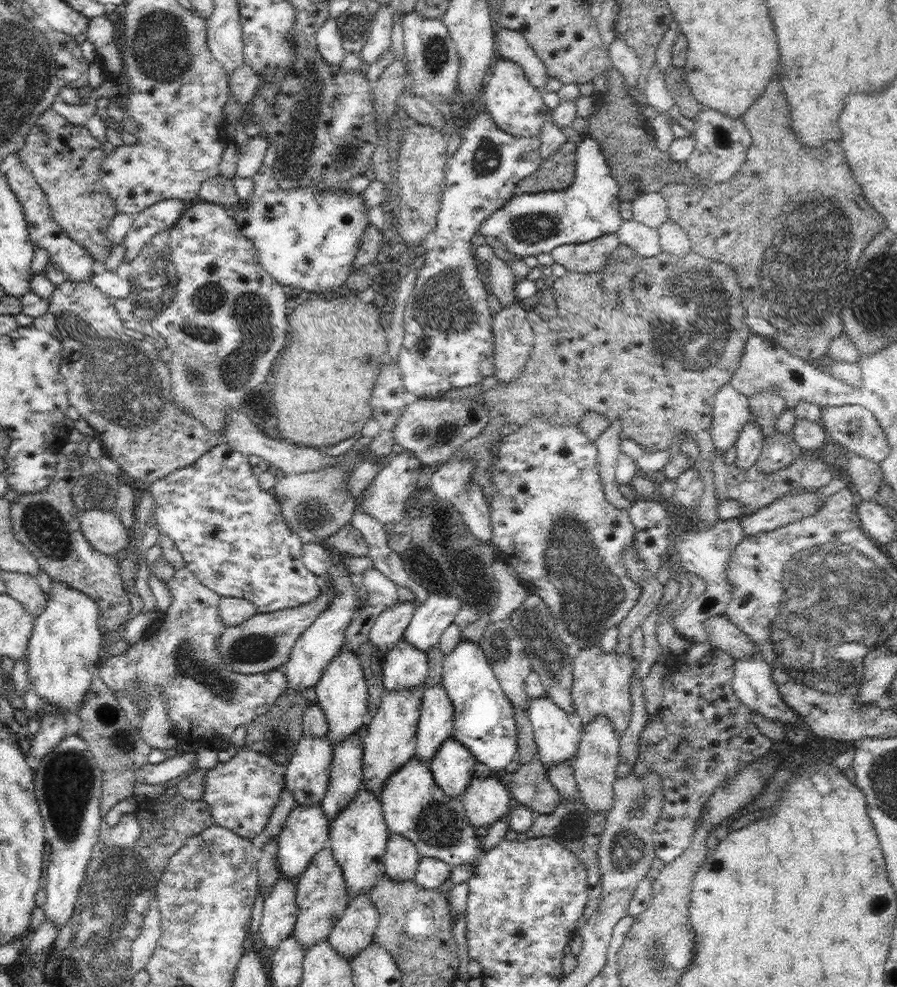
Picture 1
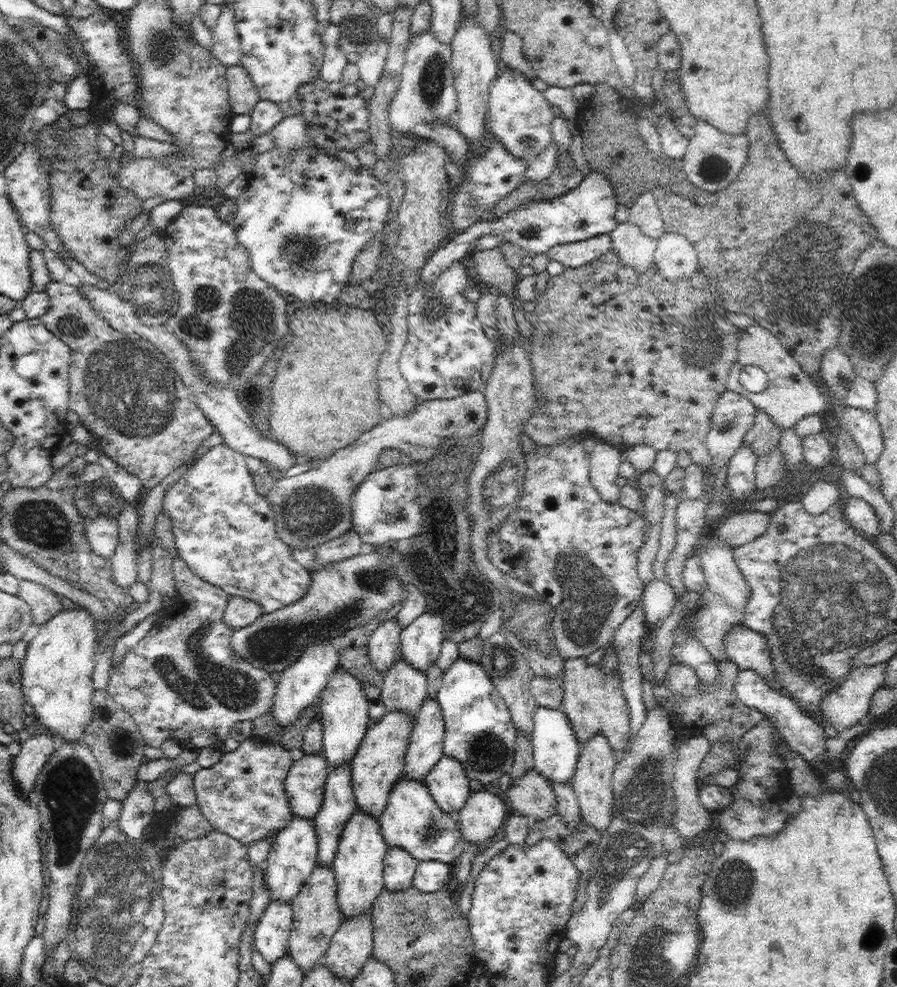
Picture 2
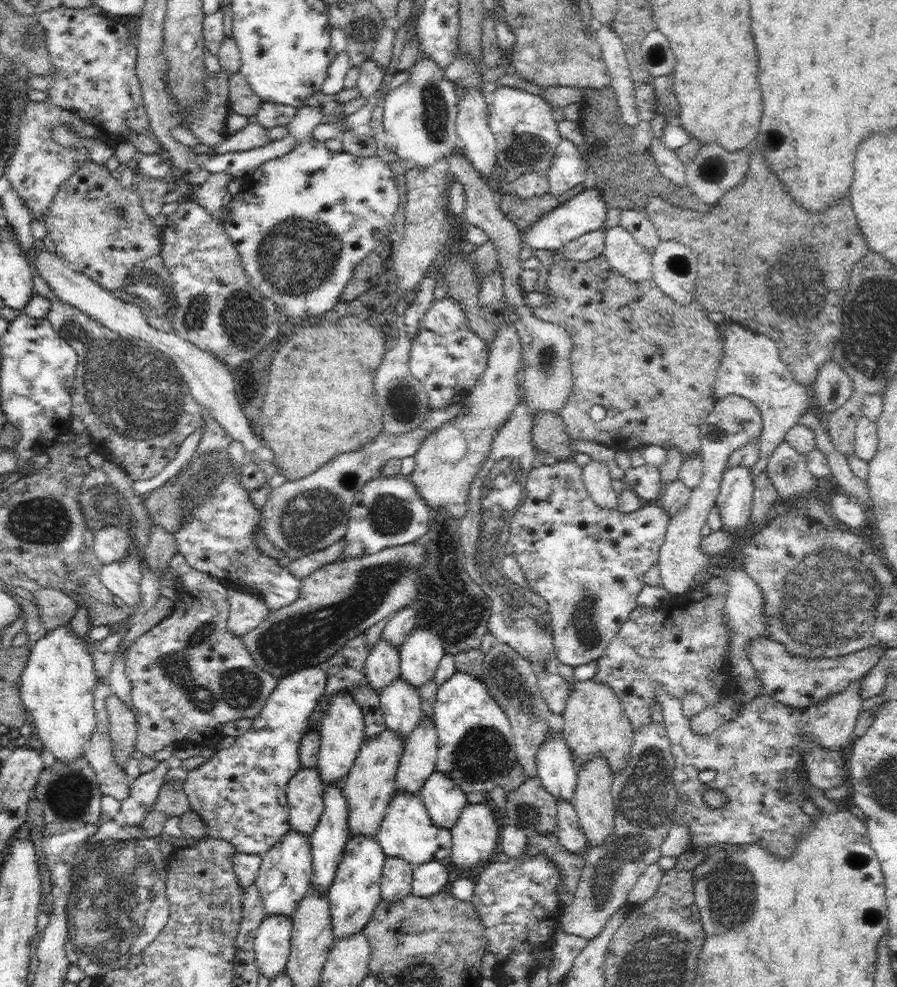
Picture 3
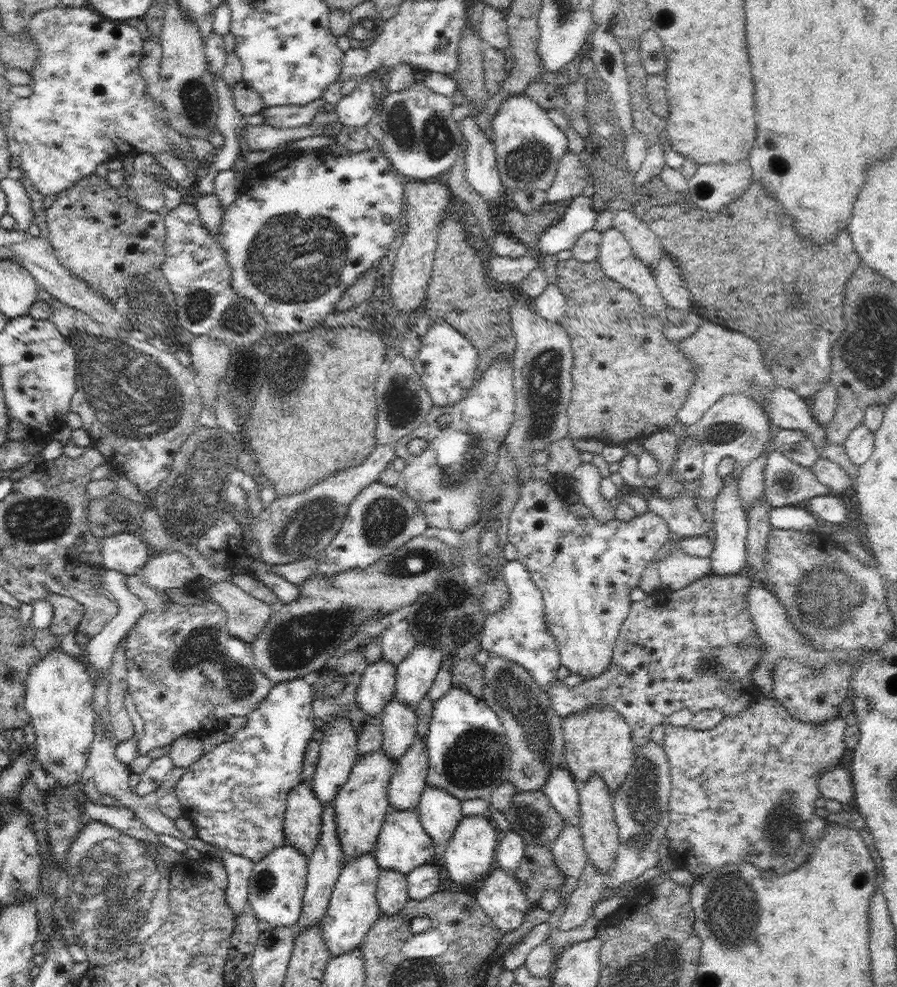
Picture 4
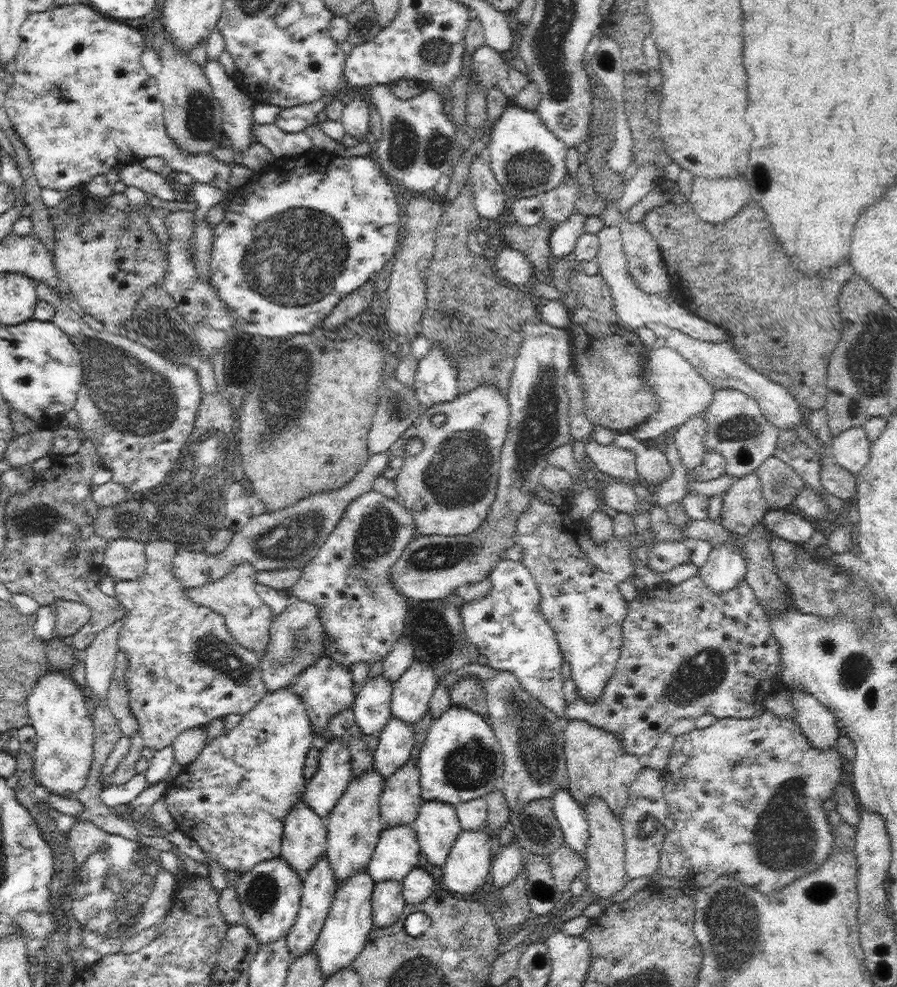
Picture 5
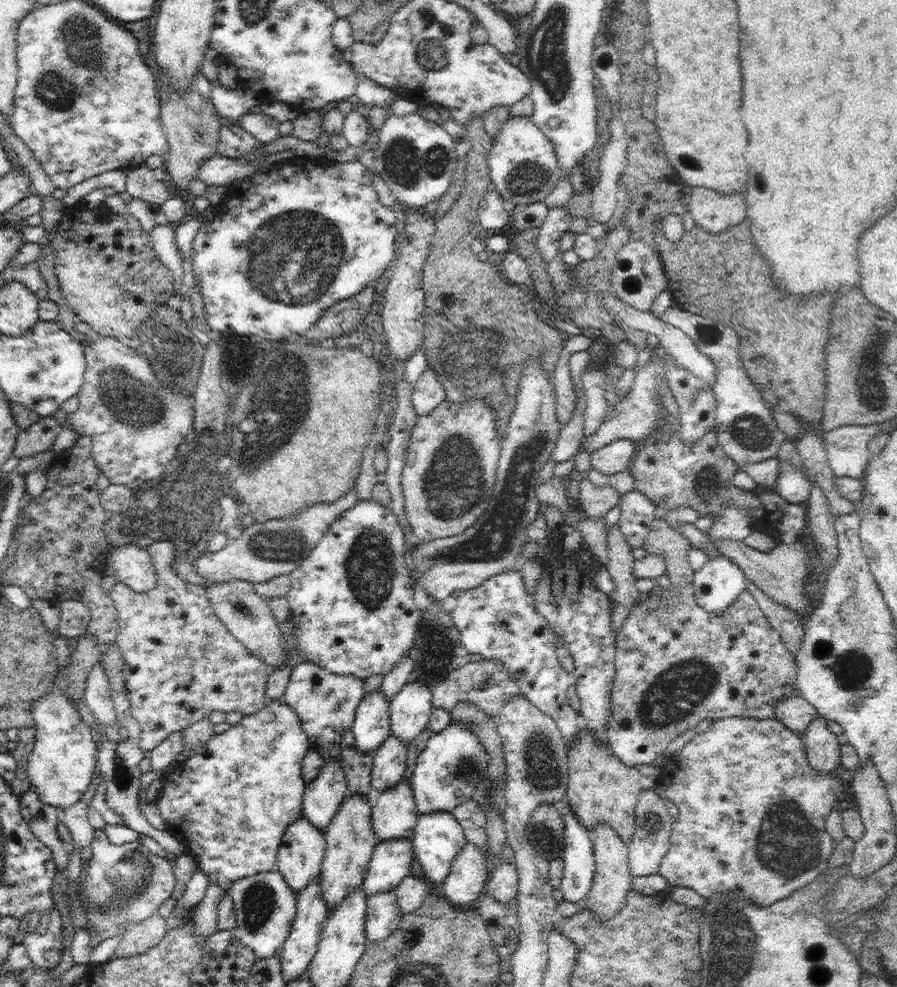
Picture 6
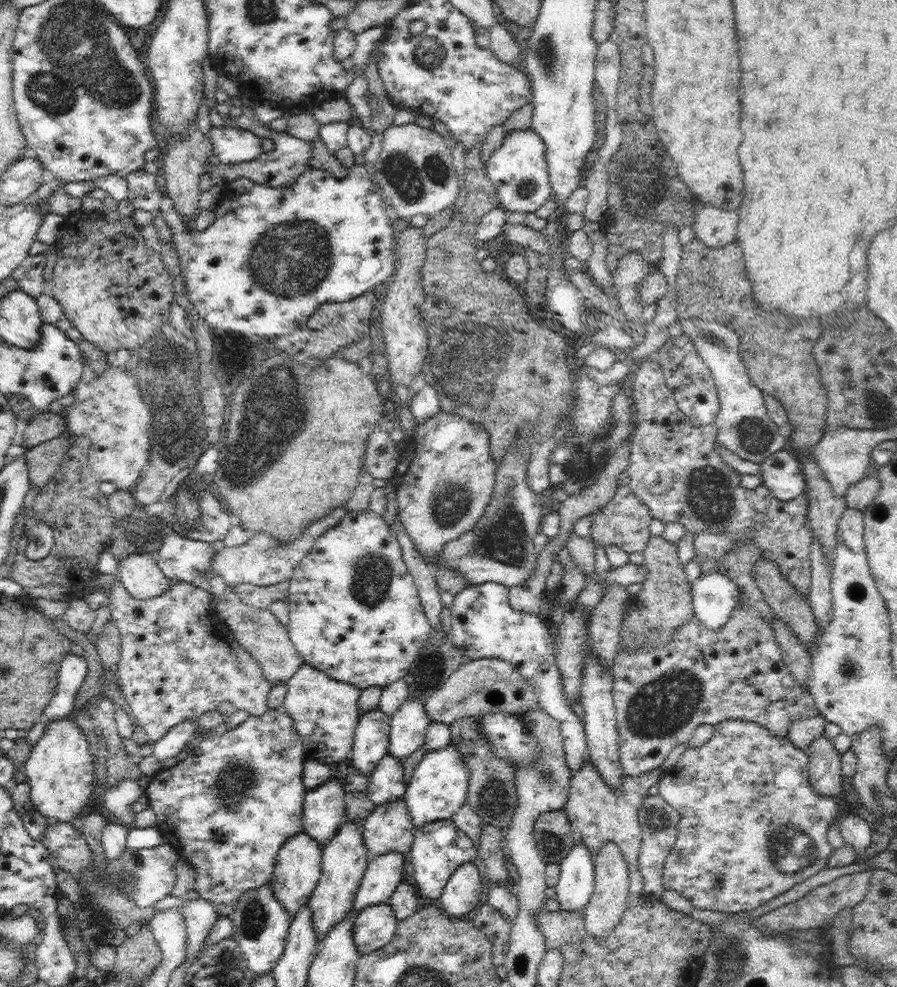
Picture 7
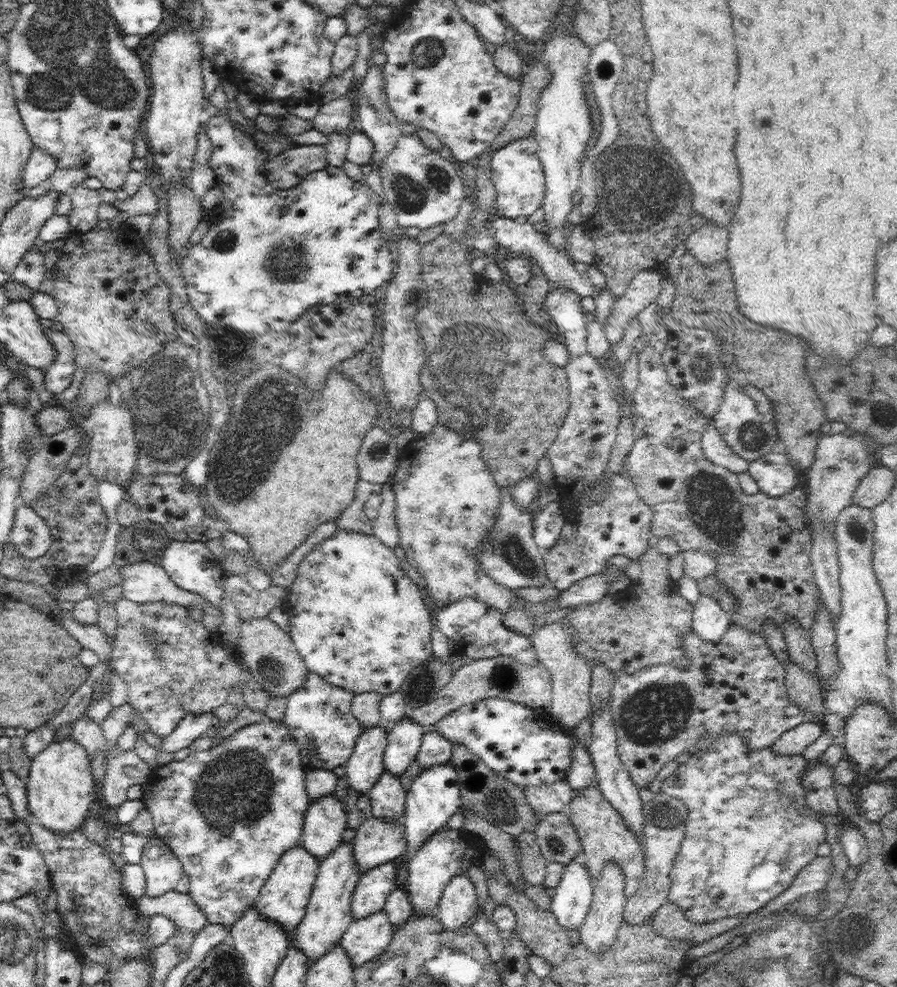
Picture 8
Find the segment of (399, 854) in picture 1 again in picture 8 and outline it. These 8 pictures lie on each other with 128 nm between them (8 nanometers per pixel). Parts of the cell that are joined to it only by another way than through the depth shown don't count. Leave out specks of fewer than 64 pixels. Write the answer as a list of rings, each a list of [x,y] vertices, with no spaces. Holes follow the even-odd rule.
[[[384,909],[364,918],[353,919],[340,941],[350,957],[352,968],[368,963],[383,953],[391,943],[395,929]]]

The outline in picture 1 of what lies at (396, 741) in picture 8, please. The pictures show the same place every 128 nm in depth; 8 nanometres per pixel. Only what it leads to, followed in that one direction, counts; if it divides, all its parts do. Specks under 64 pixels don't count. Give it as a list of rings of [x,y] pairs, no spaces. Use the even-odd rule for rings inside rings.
[[[429,593],[427,600],[414,611],[411,624],[403,637],[414,647],[428,652],[430,647],[439,645],[442,634],[453,624],[460,606],[456,596]]]

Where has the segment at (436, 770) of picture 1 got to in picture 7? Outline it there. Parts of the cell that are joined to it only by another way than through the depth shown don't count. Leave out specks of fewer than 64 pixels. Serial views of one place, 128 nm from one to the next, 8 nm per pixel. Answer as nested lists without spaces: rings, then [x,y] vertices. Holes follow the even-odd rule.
[[[440,819],[422,825],[421,829],[415,829],[413,844],[410,847],[410,858],[412,858],[412,864],[414,869],[415,886],[418,889],[418,896],[420,896],[422,902],[434,901],[437,902],[439,896],[442,894],[450,875],[460,867],[460,865],[474,860],[476,855],[476,846],[472,845],[472,842],[465,836],[456,823],[452,819]]]

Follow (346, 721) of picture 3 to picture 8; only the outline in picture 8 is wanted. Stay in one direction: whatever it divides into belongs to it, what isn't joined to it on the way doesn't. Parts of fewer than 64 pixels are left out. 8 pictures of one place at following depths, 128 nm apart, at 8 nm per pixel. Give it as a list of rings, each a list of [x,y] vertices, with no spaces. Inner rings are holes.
[[[335,793],[324,795],[311,801],[304,817],[300,842],[320,861],[343,842],[346,825],[344,803]]]

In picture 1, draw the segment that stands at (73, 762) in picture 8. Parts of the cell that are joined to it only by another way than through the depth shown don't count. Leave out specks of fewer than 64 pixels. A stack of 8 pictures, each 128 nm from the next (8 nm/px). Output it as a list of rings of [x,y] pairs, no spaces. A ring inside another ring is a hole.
[[[62,581],[53,582],[53,585],[54,586],[52,586],[50,592],[45,593],[46,609],[35,618],[35,624],[28,642],[28,650],[26,652],[26,658],[28,659],[28,679],[30,679],[30,688],[34,689],[42,698],[42,705],[52,704],[55,706],[55,708],[59,708],[59,710],[67,712],[70,710],[74,711],[74,709],[79,710],[79,708],[81,708],[82,700],[88,693],[94,673],[98,672],[99,670],[102,654],[102,633],[99,630],[100,610],[98,604],[96,604],[95,601],[90,596],[87,596],[84,592],[75,590],[68,584],[64,584]]]

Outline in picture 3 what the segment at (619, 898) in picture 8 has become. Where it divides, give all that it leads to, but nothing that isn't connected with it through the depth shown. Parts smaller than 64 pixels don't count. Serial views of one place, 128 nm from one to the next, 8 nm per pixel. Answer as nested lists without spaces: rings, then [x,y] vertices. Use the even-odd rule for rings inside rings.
[[[602,753],[594,755],[586,763],[578,764],[576,791],[571,801],[589,846],[603,844],[614,832],[616,813],[611,793],[612,782],[613,776],[608,759],[602,757]]]

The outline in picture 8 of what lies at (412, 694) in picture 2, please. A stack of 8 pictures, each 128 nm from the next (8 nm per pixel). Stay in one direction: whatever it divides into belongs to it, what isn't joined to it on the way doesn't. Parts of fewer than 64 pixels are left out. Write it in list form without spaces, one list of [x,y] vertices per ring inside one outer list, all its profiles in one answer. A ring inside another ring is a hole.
[[[385,770],[367,795],[372,816],[387,821],[403,821],[406,791],[398,775]]]

